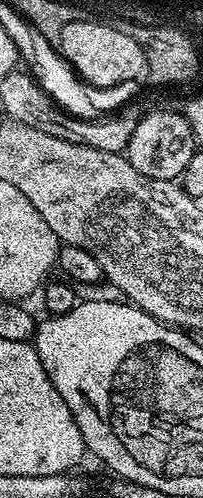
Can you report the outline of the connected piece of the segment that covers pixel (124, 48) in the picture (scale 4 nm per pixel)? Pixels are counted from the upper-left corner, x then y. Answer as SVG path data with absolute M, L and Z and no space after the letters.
M105 21L69 24L61 32L57 49L88 87L119 85L134 78L143 78L143 70L149 67L141 44L137 44L133 36L125 36L124 31L118 31L114 24Z

